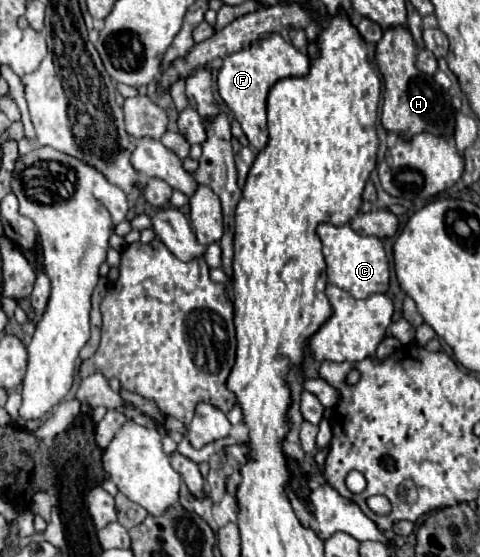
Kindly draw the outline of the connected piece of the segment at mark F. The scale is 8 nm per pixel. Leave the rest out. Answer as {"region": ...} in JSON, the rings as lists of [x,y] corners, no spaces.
{"region":[[[273,32],[265,40],[253,44],[251,48],[239,50],[223,60],[217,76],[219,94],[241,124],[249,144],[255,150],[265,150],[267,146],[267,96],[269,90],[283,78],[303,78],[309,74],[309,58],[301,54],[291,42],[285,42],[279,32]]]}

